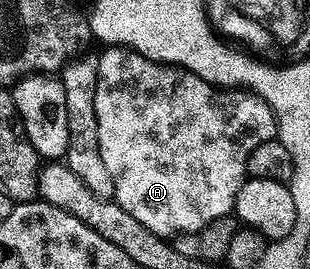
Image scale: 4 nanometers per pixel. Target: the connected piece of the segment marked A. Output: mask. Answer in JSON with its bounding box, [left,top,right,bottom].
[94,52,277,238]

